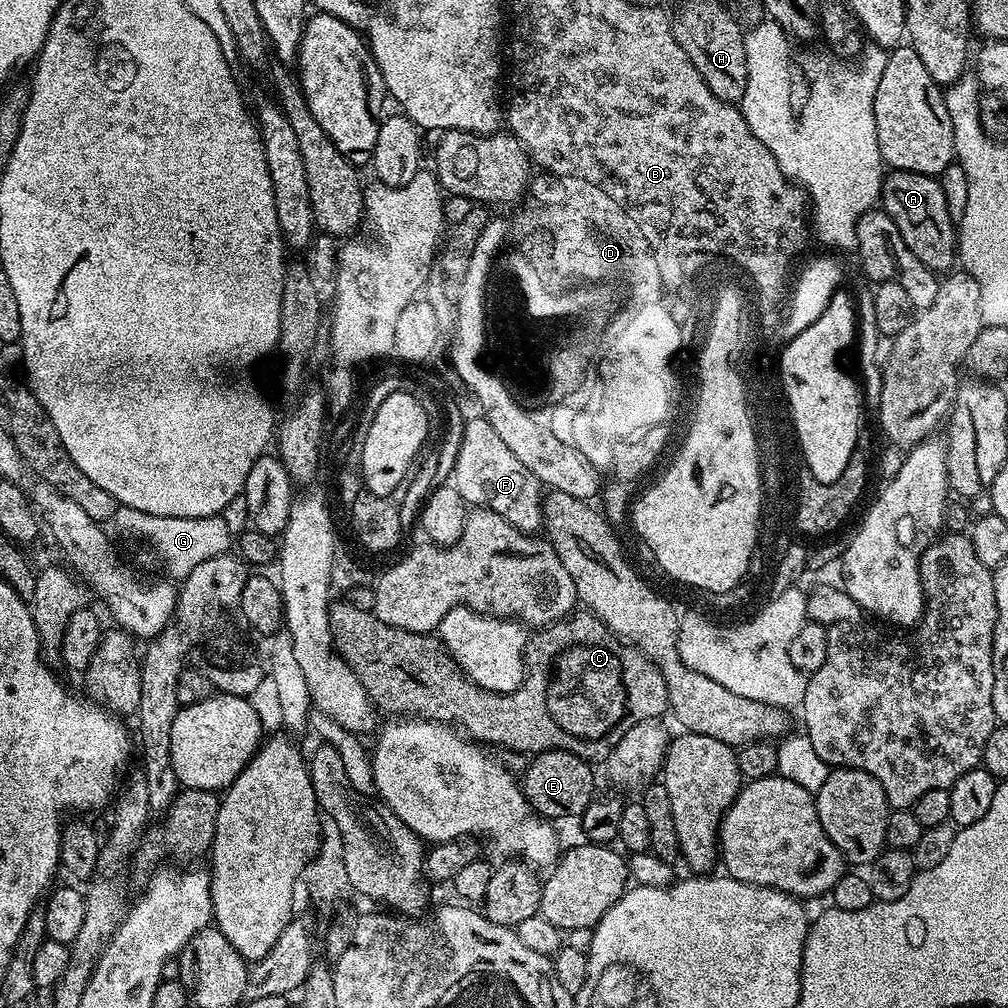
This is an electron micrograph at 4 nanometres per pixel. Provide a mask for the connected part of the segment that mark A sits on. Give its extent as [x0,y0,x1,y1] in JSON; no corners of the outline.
[880,170,958,273]

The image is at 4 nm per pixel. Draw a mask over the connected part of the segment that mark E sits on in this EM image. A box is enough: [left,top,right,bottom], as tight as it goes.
[522,748,597,818]

